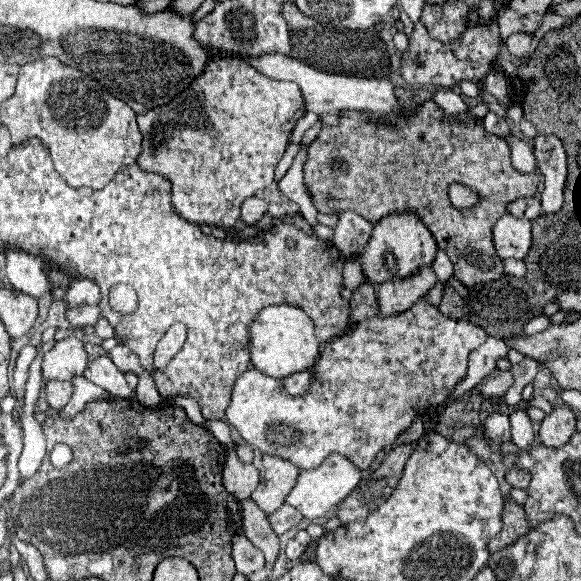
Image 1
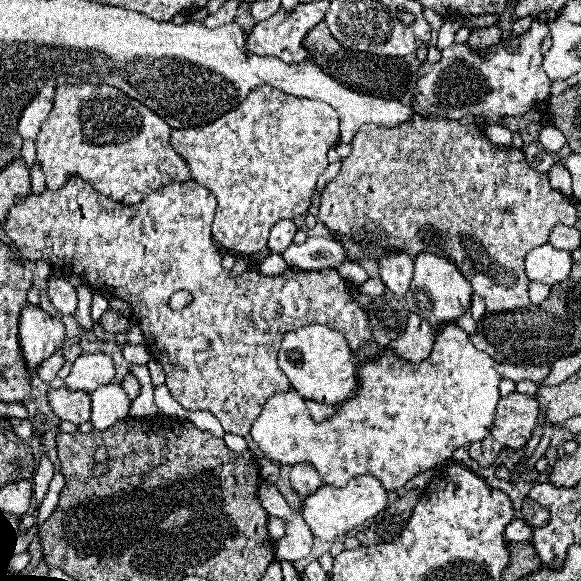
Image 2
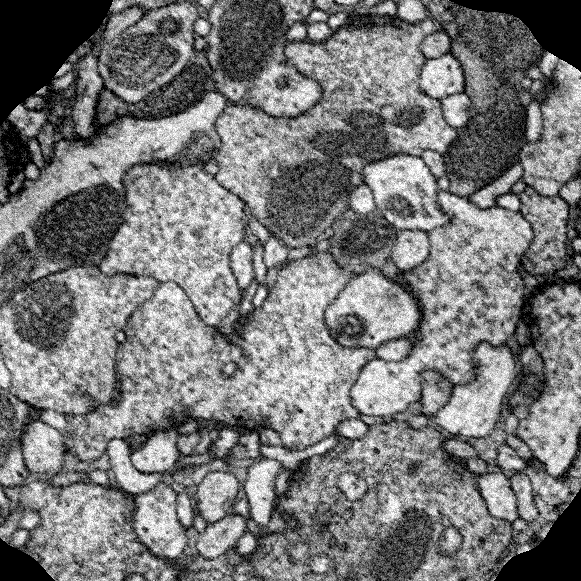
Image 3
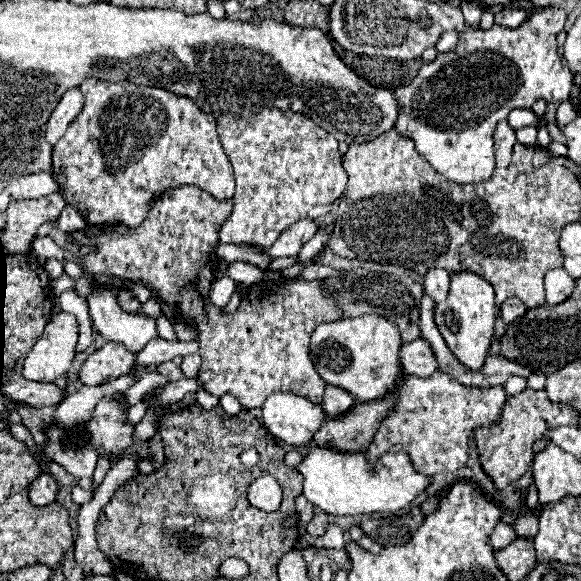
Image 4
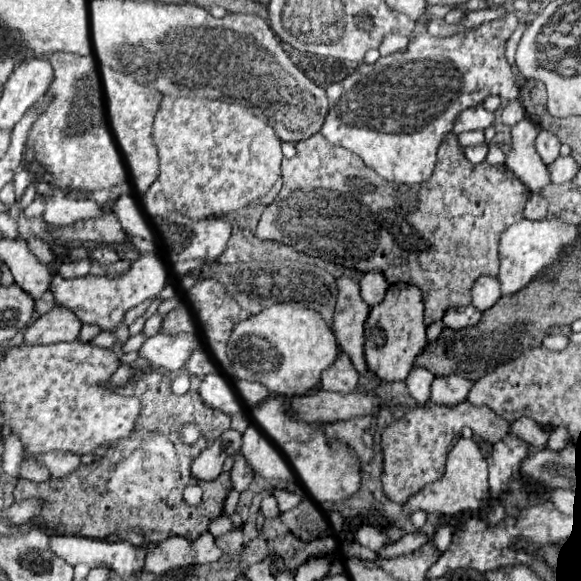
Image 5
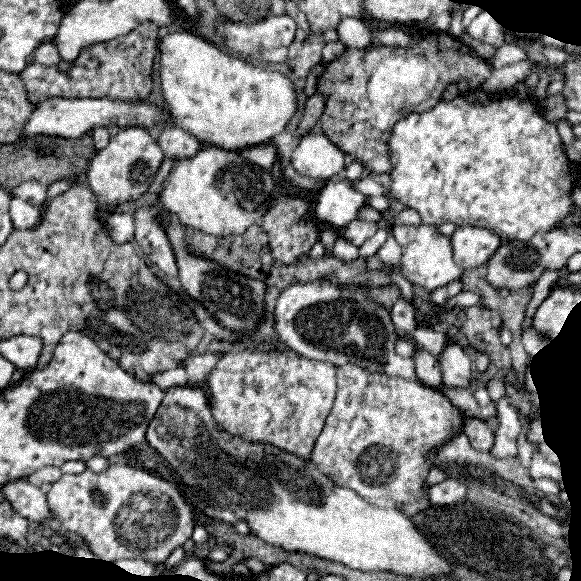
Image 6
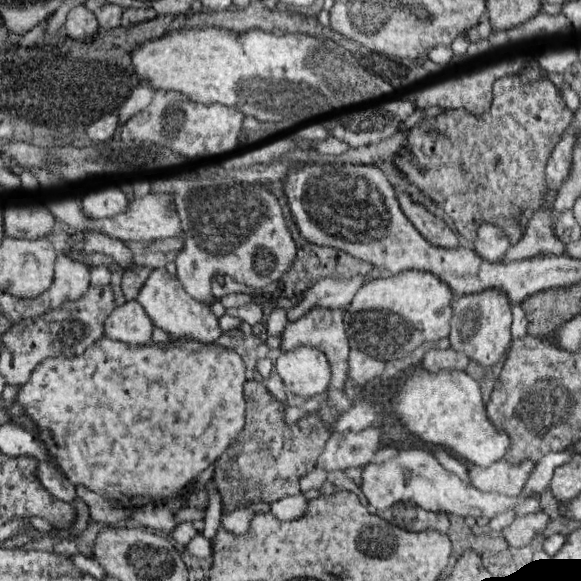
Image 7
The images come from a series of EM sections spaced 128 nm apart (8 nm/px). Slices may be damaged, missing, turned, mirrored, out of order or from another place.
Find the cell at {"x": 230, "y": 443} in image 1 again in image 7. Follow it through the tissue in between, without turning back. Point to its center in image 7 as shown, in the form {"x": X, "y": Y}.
{"x": 330, "y": 293}

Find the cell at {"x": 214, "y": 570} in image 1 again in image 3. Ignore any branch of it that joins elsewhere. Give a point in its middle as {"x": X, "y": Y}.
{"x": 388, "y": 570}

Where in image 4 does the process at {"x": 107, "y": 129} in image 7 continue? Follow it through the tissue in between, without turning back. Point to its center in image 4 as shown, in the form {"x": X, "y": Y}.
{"x": 67, "y": 111}

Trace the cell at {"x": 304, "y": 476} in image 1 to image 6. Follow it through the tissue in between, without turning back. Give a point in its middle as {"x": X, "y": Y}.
{"x": 231, "y": 103}

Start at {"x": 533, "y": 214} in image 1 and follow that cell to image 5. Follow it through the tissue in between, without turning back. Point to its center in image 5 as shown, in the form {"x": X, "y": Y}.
{"x": 537, "y": 209}

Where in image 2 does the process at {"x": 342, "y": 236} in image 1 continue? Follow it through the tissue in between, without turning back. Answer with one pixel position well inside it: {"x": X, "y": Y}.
{"x": 396, "y": 270}

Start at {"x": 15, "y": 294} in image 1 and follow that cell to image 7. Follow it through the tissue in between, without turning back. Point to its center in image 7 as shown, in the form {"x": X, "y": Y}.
{"x": 67, "y": 332}

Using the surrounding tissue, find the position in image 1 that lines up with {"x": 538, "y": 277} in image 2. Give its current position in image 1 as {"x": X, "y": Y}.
{"x": 508, "y": 247}

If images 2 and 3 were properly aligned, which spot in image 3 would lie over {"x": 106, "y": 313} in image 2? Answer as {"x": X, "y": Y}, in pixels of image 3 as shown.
{"x": 185, "y": 443}

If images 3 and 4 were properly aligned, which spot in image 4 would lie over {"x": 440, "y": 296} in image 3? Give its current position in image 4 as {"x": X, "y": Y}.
{"x": 408, "y": 399}

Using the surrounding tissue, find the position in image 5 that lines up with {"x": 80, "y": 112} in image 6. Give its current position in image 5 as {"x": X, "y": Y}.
{"x": 444, "y": 401}

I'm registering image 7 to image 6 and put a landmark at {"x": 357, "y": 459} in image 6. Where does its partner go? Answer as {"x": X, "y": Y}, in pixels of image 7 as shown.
{"x": 189, "y": 130}

